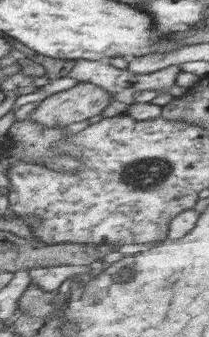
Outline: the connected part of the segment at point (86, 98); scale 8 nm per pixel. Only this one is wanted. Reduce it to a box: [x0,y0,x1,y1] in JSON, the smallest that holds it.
[28,83,111,127]

